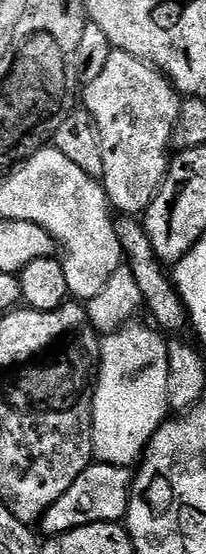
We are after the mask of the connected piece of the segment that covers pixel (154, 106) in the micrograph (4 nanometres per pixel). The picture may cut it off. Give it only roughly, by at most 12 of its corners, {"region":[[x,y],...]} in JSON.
{"region":[[122,50],[84,87],[118,215],[169,170],[182,99]]}

